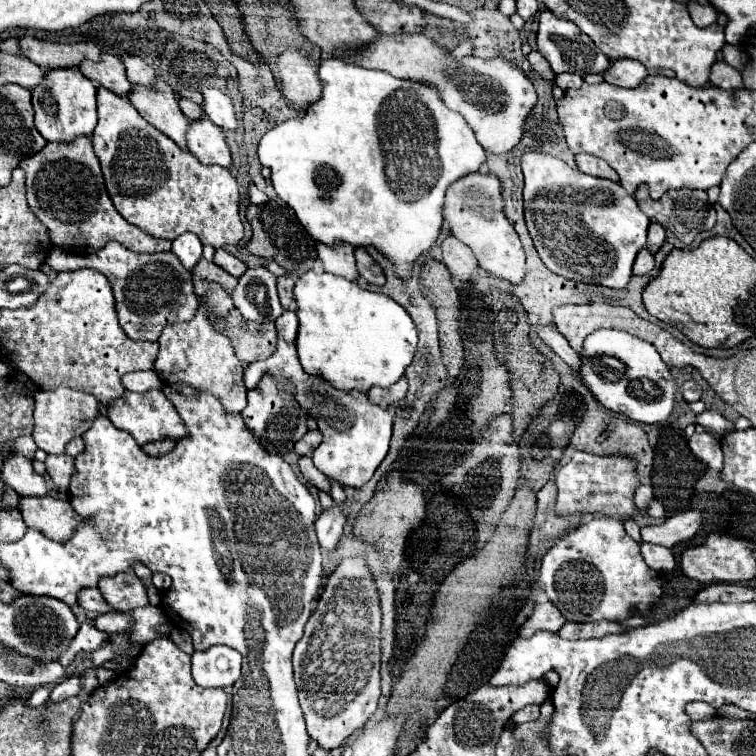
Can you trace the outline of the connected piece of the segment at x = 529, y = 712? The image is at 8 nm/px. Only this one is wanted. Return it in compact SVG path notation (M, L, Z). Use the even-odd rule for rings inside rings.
M529 705L529 707L523 707L519 713L513 715L513 723L529 723L529 721L537 721L539 719L539 705Z

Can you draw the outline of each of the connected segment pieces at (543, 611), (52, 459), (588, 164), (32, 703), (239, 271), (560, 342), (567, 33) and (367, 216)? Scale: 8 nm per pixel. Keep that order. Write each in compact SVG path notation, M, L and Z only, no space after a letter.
M545 601L545 603L537 603L533 613L529 615L529 619L521 625L519 635L521 637L531 637L537 631L549 631L549 633L557 633L565 623L565 617L559 613L559 609Z
M47 455L45 469L51 475L51 479L59 491L69 489L69 481L71 481L71 473L73 473L73 459L69 459L67 455Z
M581 153L581 155L575 155L575 159L577 159L577 167L579 167L581 173L593 175L593 177L605 177L605 179L611 179L611 181L619 181L619 175L609 167L609 163L605 163L599 157Z
M51 685L40 687L34 691L28 698L27 703L29 707L36 707L45 703L49 699L49 695L52 691Z
M217 249L215 251L215 259L213 259L221 269L225 269L227 273L231 273L233 277L241 277L247 271L247 265L243 261L239 261L237 257L233 257L231 253L227 253L225 249Z
M543 325L543 327L539 327L537 337L539 337L545 345L549 345L571 369L579 369L579 367L581 367L581 357L579 357L579 353L575 353L575 351L569 347L569 343L565 341L565 337L563 337L553 325Z
M549 9L541 11L539 15L539 31L537 31L537 51L549 61L551 69L559 73L577 73L577 75L589 75L589 73L603 73L609 67L609 59L597 49L597 45L569 19L555 17Z
M327 59L321 61L319 67L319 79L323 83L323 97L319 101L315 101L307 113L295 119L287 119L285 123L277 125L275 129L267 131L259 143L259 159L261 165L271 167L271 183L275 187L275 193L297 213L299 223L321 243L333 245L337 241L345 241L353 247L363 247L363 245L371 245L375 247L383 257L387 257L393 263L395 275L399 275L403 281L407 281L411 277L413 271L413 263L425 255L431 245L437 241L439 231L441 231L441 205L443 205L443 197L447 187L457 181L457 177L461 175L469 175L473 171L479 171L479 167L485 161L485 149L479 145L479 141L475 139L473 129L467 125L467 121L459 115L453 113L451 109L447 109L437 91L429 85L421 85L421 83L413 83L413 81L405 81L405 79L397 79L385 71L375 71L375 69L365 69L359 65L351 65L345 61L337 61L337 59Z

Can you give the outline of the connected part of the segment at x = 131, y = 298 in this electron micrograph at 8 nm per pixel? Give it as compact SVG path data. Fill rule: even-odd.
M111 241L103 249L89 255L69 255L53 249L47 263L55 271L69 271L79 267L93 267L109 279L115 293L115 307L119 323L133 341L157 341L163 327L175 321L189 321L199 309L199 299L193 293L191 271L187 271L173 253L129 253L123 245Z

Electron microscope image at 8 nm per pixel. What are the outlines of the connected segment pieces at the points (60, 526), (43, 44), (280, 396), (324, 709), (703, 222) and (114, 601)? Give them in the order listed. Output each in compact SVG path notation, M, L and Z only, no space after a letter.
M21 497L19 511L31 529L39 529L55 541L65 541L81 523L69 501L59 501L55 497Z
M25 35L19 39L19 47L21 47L21 55L31 59L43 71L57 67L77 67L83 59L91 59L91 61L101 59L101 49L91 41L69 45L69 43L41 41Z
M263 375L263 379L259 381L259 385L255 387L255 389L251 389L251 391L247 391L247 407L245 407L245 411L241 413L243 415L243 419L245 419L245 423L247 423L247 427L259 437L259 441L261 441L261 445L269 451L269 453L275 453L275 455L285 455L285 453L289 453L291 449L293 449L293 445L297 443L297 439L301 439L301 435L305 435L309 429L307 429L307 413L301 409L301 405L295 401L295 397L293 397L293 387L287 387L287 389L291 389L291 393L287 393L287 391L283 391L281 389L281 385L271 377L271 375Z
M363 557L345 559L329 577L305 635L293 651L293 671L307 733L323 749L339 747L377 709L381 655L381 607L377 587Z
M639 185L639 189L635 191L635 201L639 205L639 209L653 221L657 221L659 225L663 225L667 231L671 231L679 241L683 241L685 245L691 245L693 239L703 233L713 229L715 225L715 209L713 205L707 201L707 193L705 191L697 191L697 189L679 189L679 191L667 191L659 201L653 201L649 197L649 189L647 185Z
M123 571L113 577L101 577L97 583L103 599L113 611L131 611L139 607L147 607L147 591L141 579L133 571Z

